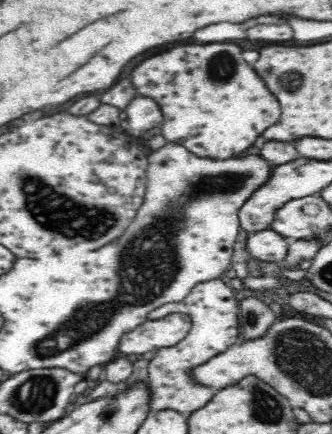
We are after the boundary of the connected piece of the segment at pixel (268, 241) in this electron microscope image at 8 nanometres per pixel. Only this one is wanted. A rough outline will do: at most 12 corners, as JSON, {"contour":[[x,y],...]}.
{"contour":[[272,228],[250,233],[249,255],[281,263],[288,239]]}

